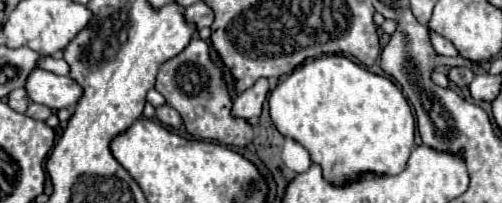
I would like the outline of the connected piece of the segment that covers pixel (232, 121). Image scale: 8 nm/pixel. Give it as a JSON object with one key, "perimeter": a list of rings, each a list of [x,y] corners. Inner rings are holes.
{"perimeter":[[[196,35],[180,55],[168,59],[160,67],[154,89],[164,95],[168,107],[180,113],[184,127],[194,137],[236,147],[244,147],[254,139],[254,129],[246,125],[246,121],[230,115],[232,101],[228,95],[228,87],[222,81],[222,69],[212,61],[208,45]]]}

